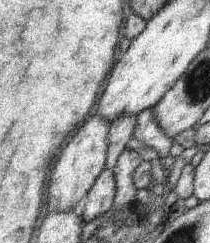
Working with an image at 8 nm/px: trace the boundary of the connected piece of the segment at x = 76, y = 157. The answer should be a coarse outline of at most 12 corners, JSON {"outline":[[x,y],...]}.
{"outline":[[111,121],[84,122],[51,172],[49,213],[73,211],[107,170]]}

